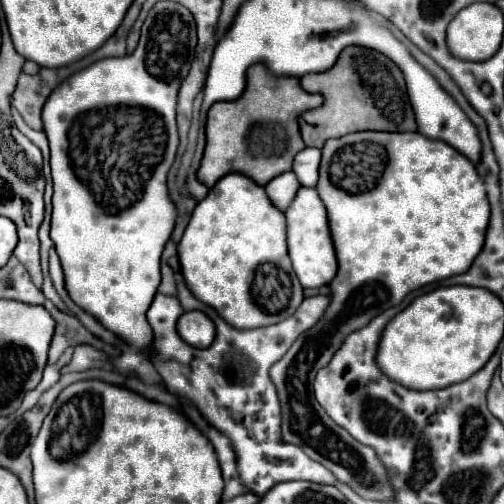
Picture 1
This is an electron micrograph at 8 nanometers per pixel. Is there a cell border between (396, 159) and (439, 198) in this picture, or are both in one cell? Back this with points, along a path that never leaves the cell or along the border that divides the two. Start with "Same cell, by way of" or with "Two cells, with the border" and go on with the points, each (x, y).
Same cell, by way of (400, 177), (422, 192), (439, 197)

